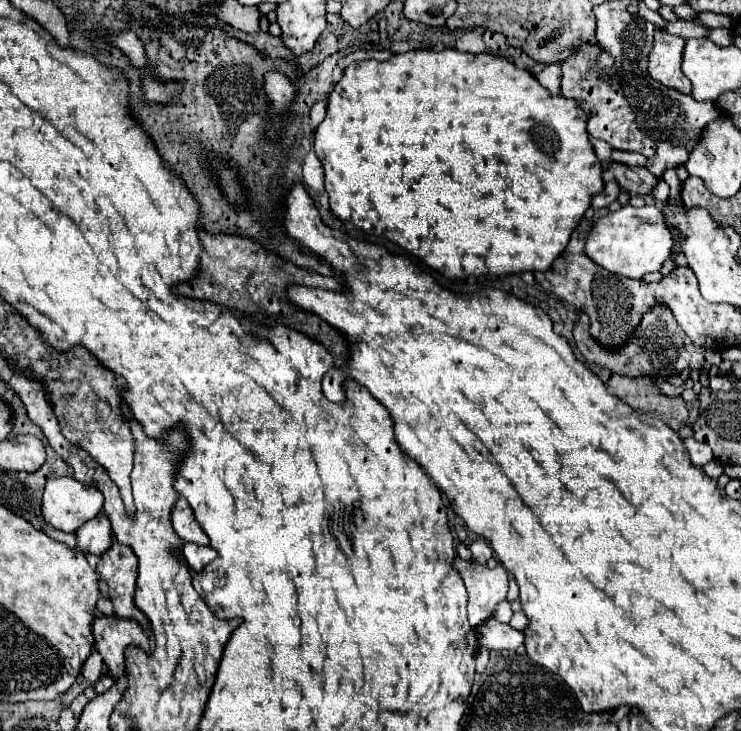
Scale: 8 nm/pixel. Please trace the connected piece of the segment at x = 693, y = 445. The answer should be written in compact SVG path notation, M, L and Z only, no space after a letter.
M686 438L684 444L686 444L686 448L688 448L688 454L690 454L692 464L696 464L696 466L704 466L704 464L708 464L710 460L714 460L712 450L708 448L708 444L698 442L698 440L694 440L694 438Z

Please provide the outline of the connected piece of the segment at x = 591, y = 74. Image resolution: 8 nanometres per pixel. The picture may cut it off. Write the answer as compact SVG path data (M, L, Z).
M598 44L578 48L576 56L570 56L562 62L562 96L578 100L580 108L588 116L588 132L592 138L606 140L612 148L640 152L650 158L656 150L656 144L638 130L636 120L630 112L630 104L622 94L612 66L614 60L608 58L608 52L604 52L604 48L600 48Z

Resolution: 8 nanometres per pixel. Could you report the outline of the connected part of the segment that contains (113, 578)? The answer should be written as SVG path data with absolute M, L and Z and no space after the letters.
M114 540L112 546L100 556L98 574L110 586L110 600L116 616L136 620L144 630L150 628L148 618L134 604L134 584L138 577L138 559L129 546Z

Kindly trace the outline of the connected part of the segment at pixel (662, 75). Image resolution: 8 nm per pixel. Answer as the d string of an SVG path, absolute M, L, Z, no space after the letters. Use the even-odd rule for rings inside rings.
M658 30L654 34L654 48L648 56L648 72L654 80L664 86L676 88L684 94L690 94L690 80L682 72L682 56L684 56L686 38L674 36L666 30Z

